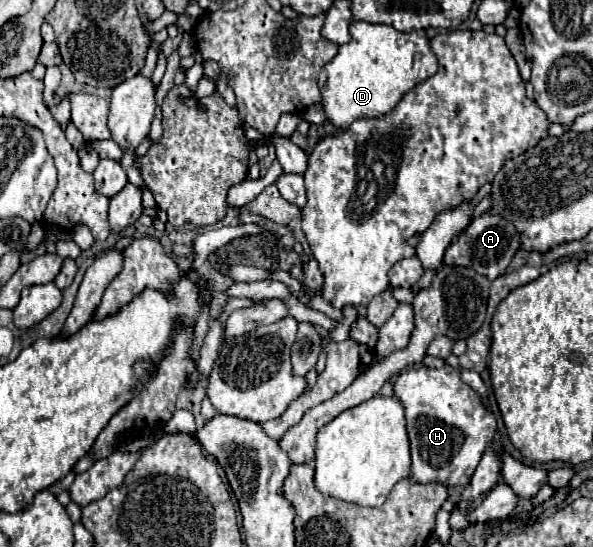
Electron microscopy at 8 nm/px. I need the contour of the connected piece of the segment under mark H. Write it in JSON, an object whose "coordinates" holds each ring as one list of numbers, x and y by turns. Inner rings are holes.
{"coordinates":[[445,364,443,368,419,366,401,370,393,384,393,396,397,396,397,400,405,408,407,434,411,444,411,478,419,484,437,482,447,488,467,484,481,460,487,442,491,442,497,432,497,416,493,412,489,414,481,396,469,384,465,384,459,378,459,370,449,364]]}

